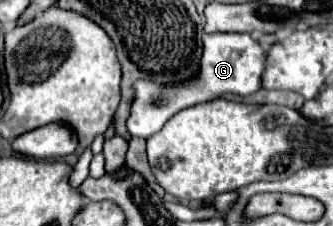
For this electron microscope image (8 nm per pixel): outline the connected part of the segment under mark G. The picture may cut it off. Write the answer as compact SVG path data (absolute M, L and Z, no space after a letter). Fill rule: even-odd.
M205 33L203 35L203 55L199 71L181 83L161 85L151 79L137 79L133 83L135 99L131 103L131 113L127 119L127 129L133 137L151 137L155 135L165 121L169 121L181 109L187 109L197 103L213 101L223 93L251 95L261 87L261 73L265 69L265 51L249 33Z

